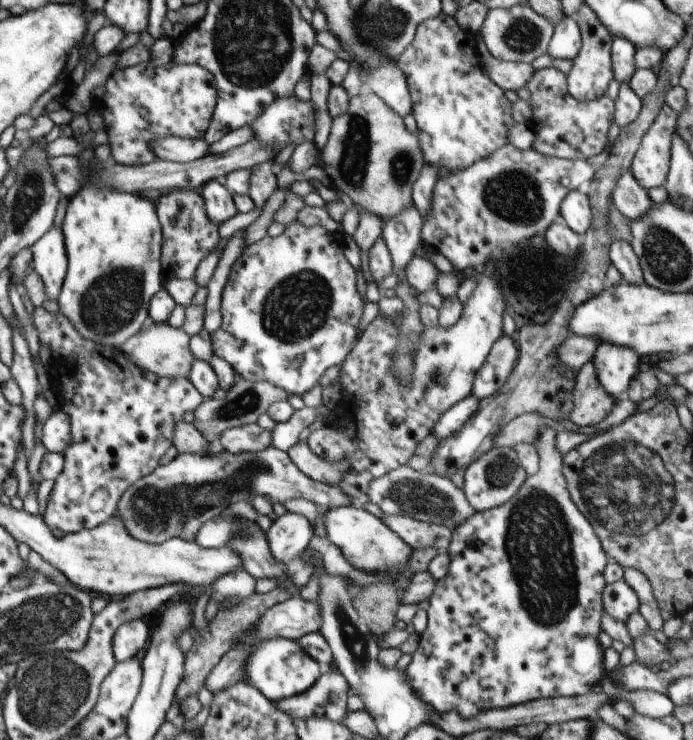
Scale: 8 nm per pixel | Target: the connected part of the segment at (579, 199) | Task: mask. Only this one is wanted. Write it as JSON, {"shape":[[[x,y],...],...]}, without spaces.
{"shape":[[[577,190],[569,192],[562,201],[560,214],[576,234],[584,236],[593,217],[589,196]]]}

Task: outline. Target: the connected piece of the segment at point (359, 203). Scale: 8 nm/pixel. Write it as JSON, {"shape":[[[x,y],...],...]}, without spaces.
{"shape":[[[376,93],[349,98],[349,110],[333,119],[328,142],[320,151],[318,160],[318,166],[329,176],[331,182],[340,192],[350,196],[358,209],[364,209],[384,221],[413,206],[413,186],[419,179],[424,164],[419,138],[406,129],[403,118]]]}

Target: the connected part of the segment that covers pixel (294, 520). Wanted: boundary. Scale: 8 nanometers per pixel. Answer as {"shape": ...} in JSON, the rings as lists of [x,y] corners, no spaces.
{"shape":[[[288,512],[266,528],[265,537],[274,558],[288,564],[306,549],[313,536],[314,527],[303,514]]]}

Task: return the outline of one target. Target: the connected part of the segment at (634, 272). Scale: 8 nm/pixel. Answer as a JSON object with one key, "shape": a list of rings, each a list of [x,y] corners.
{"shape":[[[614,240],[609,250],[609,257],[611,264],[618,269],[624,281],[630,285],[645,284],[640,261],[630,243]]]}

